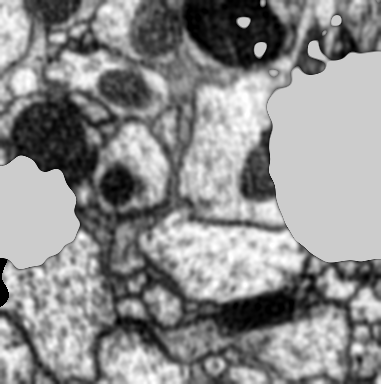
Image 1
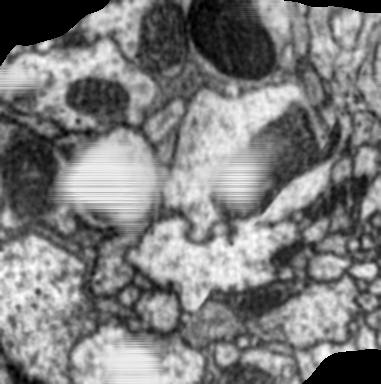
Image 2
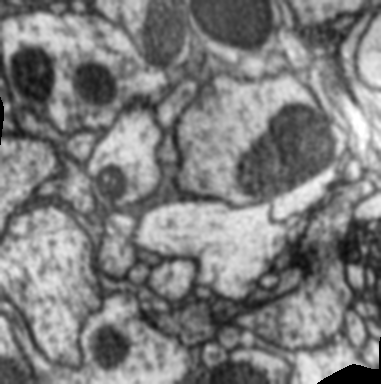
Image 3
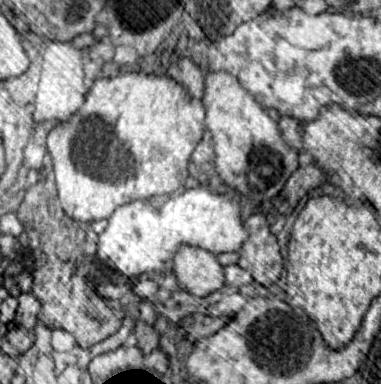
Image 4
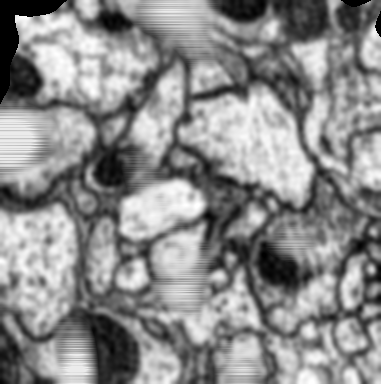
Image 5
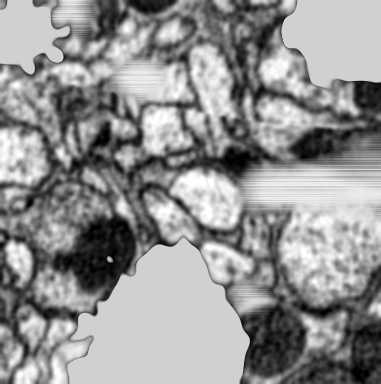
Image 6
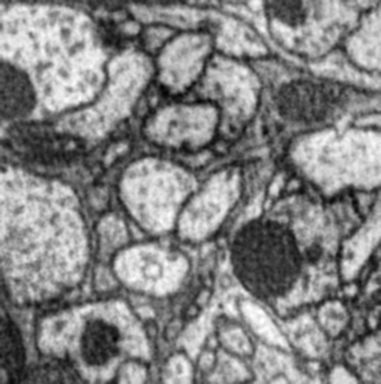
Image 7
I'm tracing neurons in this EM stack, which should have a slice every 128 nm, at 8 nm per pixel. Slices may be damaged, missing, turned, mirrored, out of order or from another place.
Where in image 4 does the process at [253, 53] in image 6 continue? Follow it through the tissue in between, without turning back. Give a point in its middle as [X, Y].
[290, 129]

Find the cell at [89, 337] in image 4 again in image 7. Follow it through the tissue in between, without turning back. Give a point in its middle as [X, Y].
[290, 258]

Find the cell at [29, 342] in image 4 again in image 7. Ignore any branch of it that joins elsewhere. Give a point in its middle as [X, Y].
[333, 316]

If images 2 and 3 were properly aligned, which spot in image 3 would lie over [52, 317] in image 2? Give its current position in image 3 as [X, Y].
[68, 298]

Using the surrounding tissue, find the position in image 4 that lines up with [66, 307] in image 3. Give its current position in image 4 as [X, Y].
[320, 305]

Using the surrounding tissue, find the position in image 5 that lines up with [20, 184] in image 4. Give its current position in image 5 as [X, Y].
[356, 186]

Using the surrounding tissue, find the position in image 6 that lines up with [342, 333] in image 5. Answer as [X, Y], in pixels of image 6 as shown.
[31, 335]

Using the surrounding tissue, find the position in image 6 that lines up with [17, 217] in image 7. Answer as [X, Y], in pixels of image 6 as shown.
[346, 223]

